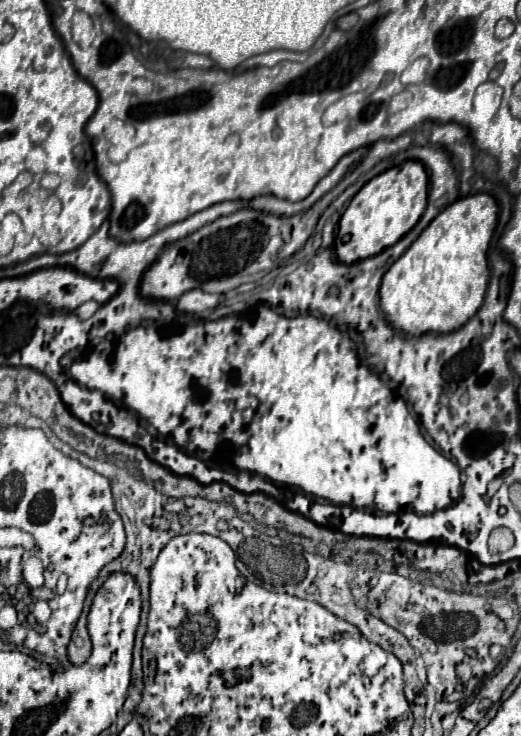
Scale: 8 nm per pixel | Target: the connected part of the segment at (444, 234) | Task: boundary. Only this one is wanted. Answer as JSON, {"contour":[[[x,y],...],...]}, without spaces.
{"contour":[[[478,192],[458,198],[428,224],[382,278],[380,308],[394,328],[406,334],[410,332],[412,336],[452,332],[476,314],[490,280],[486,252],[496,228],[496,218],[496,198]]]}

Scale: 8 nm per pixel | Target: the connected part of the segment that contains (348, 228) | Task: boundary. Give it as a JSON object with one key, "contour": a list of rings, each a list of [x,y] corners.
{"contour":[[[408,160],[400,166],[388,168],[386,172],[374,176],[360,192],[352,198],[340,220],[338,240],[344,234],[350,234],[350,242],[340,242],[334,246],[334,252],[340,262],[352,264],[356,260],[380,254],[382,250],[396,244],[422,216],[428,202],[428,174],[422,162]]]}

